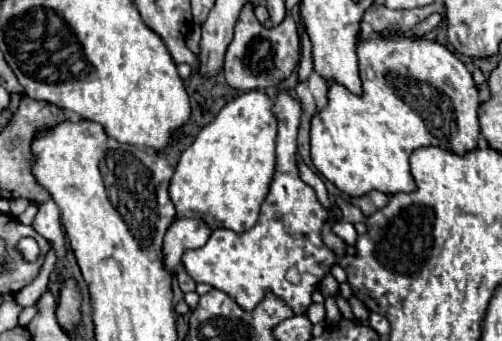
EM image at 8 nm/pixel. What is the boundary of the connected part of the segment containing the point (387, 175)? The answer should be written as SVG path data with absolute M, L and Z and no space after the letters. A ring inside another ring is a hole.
M391 34L391 36L375 36L371 42L367 40L359 40L357 44L357 56L359 56L359 72L361 72L361 80L363 80L363 96L355 96L351 94L345 86L341 84L331 84L329 86L329 104L319 110L315 114L315 118L311 120L311 158L313 158L313 164L315 168L329 180L333 182L341 192L349 194L349 196L365 196L369 194L371 190L379 190L387 196L393 196L393 194L399 194L399 192L415 192L415 180L411 176L411 170L409 170L409 156L413 154L413 150L417 148L423 148L423 146L437 146L437 148L443 148L443 150L449 150L453 154L459 154L459 156L465 156L467 152L475 150L477 148L477 142L479 142L479 134L481 134L481 128L479 128L479 90L475 86L475 80L471 76L471 72L467 70L467 66L453 54L449 52L445 46L433 42L433 40L425 40L425 38L405 38L401 34Z

